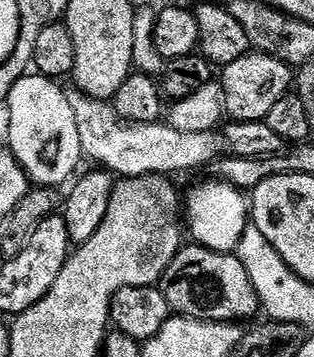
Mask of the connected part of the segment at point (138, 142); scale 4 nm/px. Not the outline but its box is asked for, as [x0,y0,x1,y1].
[67,90,221,177]

